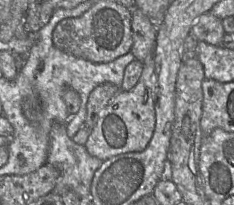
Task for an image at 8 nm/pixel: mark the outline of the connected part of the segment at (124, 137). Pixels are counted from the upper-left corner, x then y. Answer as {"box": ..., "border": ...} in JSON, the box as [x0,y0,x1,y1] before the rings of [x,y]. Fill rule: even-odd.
{"box":[86,56,156,161],"border":[[[149,56],[143,62],[142,75],[130,91],[115,95],[109,104],[100,112],[95,127],[92,129],[86,144],[87,152],[102,161],[129,152],[141,152],[149,144],[155,129],[156,74],[155,60]]]}

